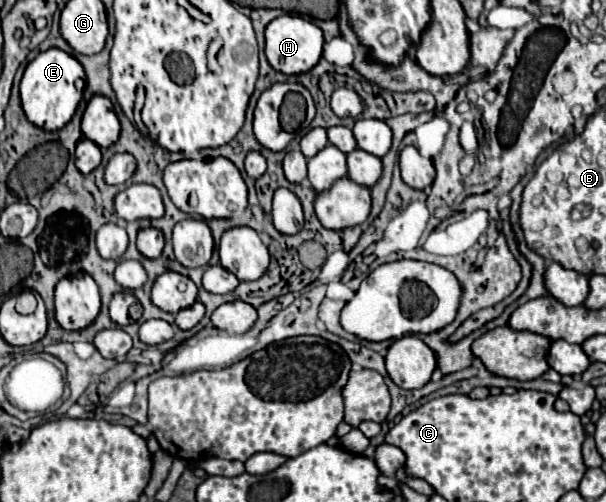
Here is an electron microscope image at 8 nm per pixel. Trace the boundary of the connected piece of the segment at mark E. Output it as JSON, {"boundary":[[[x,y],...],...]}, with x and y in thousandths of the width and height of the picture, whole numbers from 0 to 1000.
{"boundary":[[[83,96],[76,104],[66,104],[43,131],[43,143],[33,163],[36,215],[46,239],[69,259],[99,259],[102,251],[109,251],[109,243],[116,243],[116,235],[122,231],[129,203],[135,199],[135,187],[122,171],[129,155],[142,155],[142,147],[125,116],[102,104],[99,96]]]}

